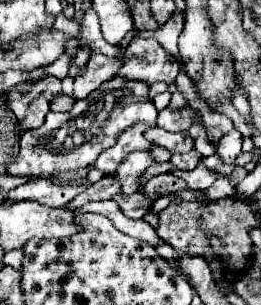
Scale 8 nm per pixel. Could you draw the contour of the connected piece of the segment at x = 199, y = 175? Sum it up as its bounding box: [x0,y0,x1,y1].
[170,158,222,189]

